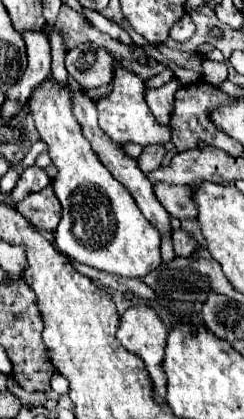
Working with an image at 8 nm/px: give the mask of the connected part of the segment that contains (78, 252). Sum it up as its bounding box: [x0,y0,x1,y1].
[30,79,162,277]

